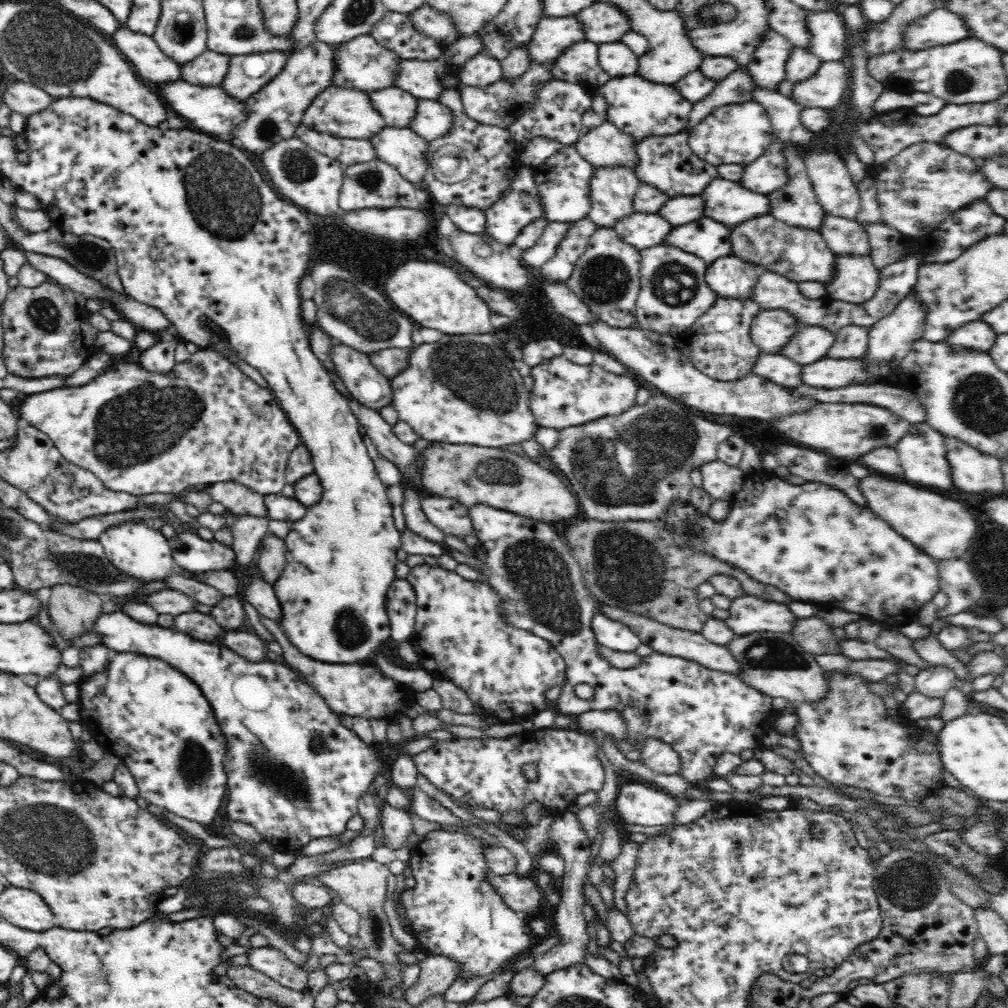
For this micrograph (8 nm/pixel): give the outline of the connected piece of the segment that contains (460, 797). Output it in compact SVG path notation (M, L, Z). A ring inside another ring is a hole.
M573 728L532 729L505 738L490 739L452 739L451 742L439 742L428 751L413 755L416 768L430 784L445 792L454 800L467 808L481 807L496 810L500 814L503 825L527 826L524 810L530 802L540 802L542 808L549 812L550 817L562 816L574 804L578 796L587 792L599 792L604 785L604 768L596 757L596 744L592 734L582 733ZM534 764L538 768L535 781L526 779L524 766Z

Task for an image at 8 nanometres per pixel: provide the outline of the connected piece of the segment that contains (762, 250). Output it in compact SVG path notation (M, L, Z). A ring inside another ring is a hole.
M771 215L758 216L732 226L731 242L734 255L740 259L758 264L763 269L792 279L795 283L820 281L828 284L836 274L836 253L827 246L820 233L790 226Z

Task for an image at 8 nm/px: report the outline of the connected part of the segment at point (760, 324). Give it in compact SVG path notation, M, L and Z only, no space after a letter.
M764 309L752 320L750 336L764 353L779 353L802 324L786 310Z

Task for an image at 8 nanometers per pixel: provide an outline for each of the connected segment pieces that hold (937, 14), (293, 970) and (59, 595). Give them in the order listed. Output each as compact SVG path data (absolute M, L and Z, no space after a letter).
M938 6L930 14L910 22L904 35L906 50L924 50L968 38L968 27L958 13Z
M246 945L246 953L250 968L268 975L282 986L305 990L308 973L292 963L282 951L271 946L254 948Z
M68 584L50 587L49 616L57 631L71 644L74 637L91 632L92 623L102 612L105 597Z

